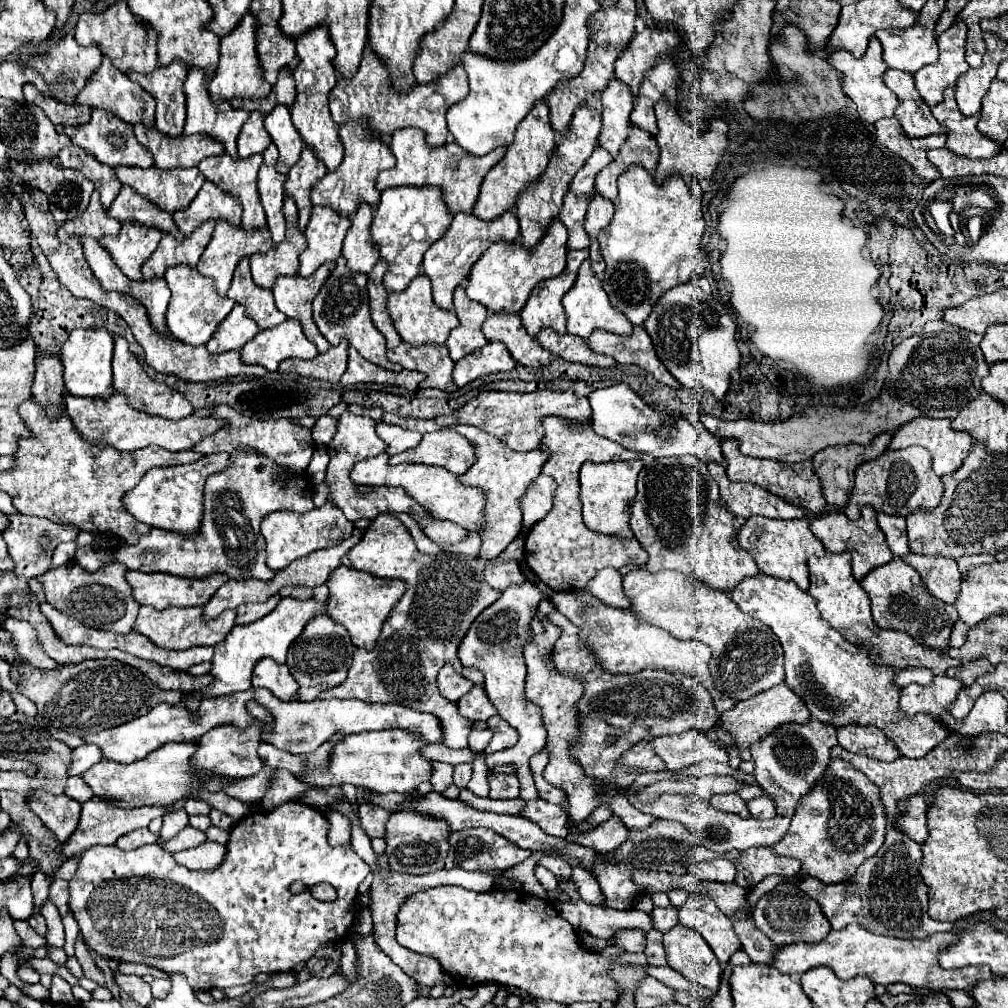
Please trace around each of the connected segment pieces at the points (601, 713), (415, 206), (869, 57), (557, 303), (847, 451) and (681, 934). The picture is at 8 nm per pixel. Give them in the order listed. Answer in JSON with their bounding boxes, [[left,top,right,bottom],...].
[[549,611,719,795],[371,187,451,291],[827,37,897,123],[519,249,589,337],[813,433,891,513],[663,925,721,993]]

